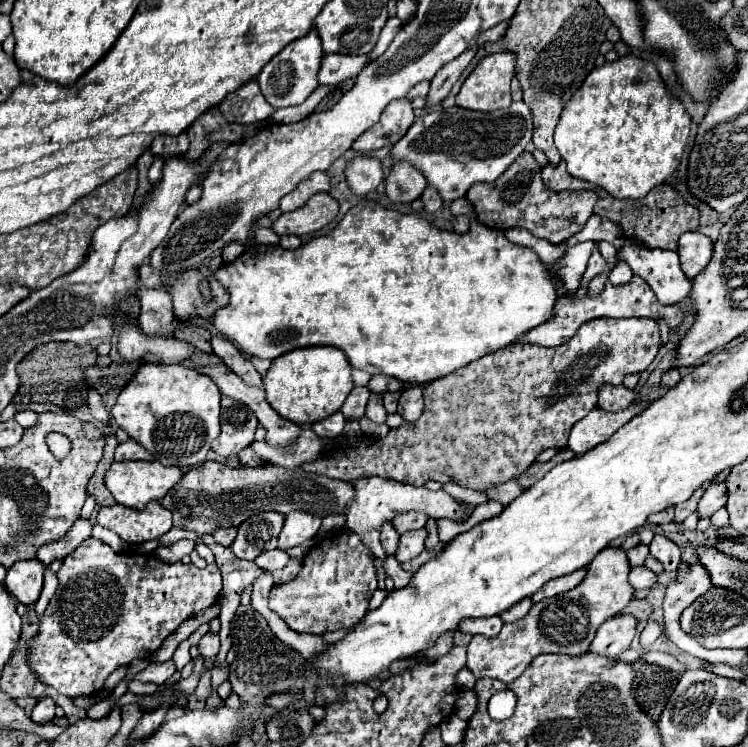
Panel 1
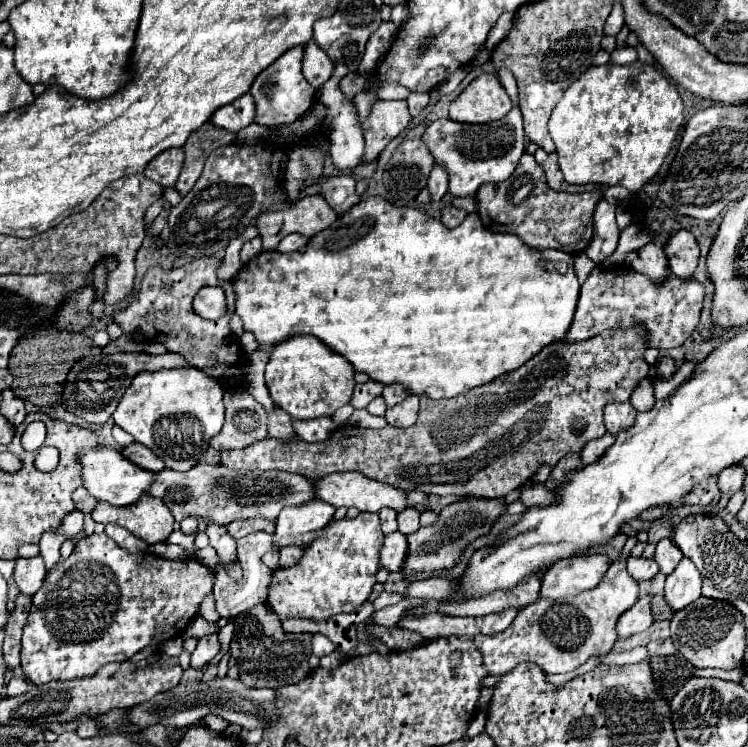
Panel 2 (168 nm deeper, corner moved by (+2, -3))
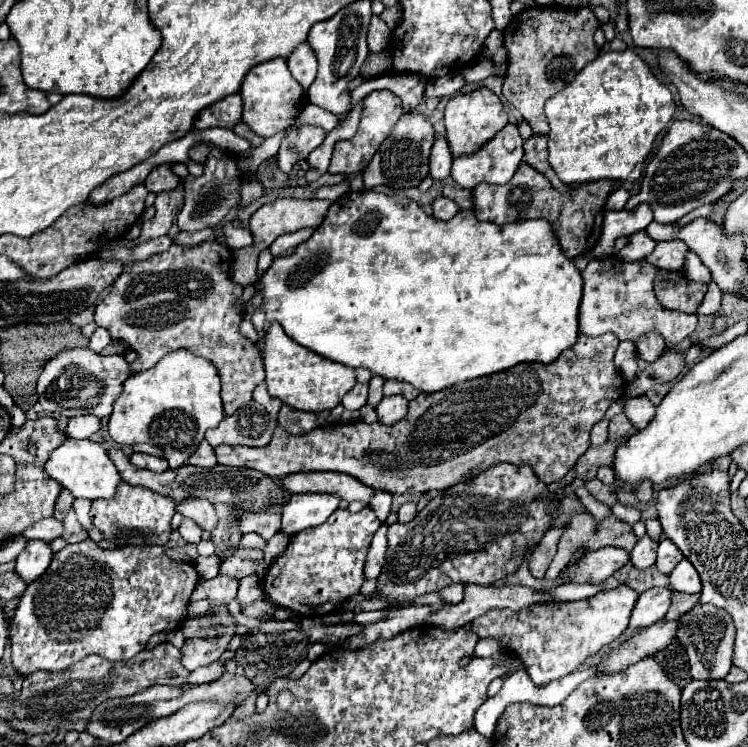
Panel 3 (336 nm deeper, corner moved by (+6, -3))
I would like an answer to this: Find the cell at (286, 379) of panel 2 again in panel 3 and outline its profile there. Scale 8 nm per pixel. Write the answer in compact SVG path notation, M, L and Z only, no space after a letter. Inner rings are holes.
M272 323L266 333L266 347L264 347L264 371L266 371L266 385L268 393L280 399L284 405L294 407L298 411L308 413L322 413L330 411L340 405L342 397L356 385L356 373L352 367L342 363L334 363L300 343L292 341L282 325Z

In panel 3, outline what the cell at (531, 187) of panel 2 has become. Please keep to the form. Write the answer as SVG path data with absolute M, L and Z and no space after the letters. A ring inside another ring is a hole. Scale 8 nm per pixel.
M522 163L514 173L514 179L510 179L510 183L506 185L480 183L478 187L474 187L472 195L474 195L474 213L480 221L506 225L528 219L546 219L552 225L554 235L558 237L562 253L570 259L576 259L596 245L602 233L604 203L612 189L614 189L612 181L600 179L576 187L576 191L572 193L560 193L550 185L550 181L542 173L538 173L528 163Z

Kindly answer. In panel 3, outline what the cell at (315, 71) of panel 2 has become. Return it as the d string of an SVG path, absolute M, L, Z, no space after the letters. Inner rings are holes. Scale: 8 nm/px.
M300 43L290 55L288 55L288 69L292 73L292 77L304 87L308 89L310 83L316 79L316 71L318 71L318 59L312 51L312 47L308 43Z

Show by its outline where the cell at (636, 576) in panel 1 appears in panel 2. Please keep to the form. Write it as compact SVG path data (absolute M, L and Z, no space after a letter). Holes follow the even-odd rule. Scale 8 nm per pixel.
M628 557L628 573L636 579L636 581L646 581L652 579L658 573L658 565L654 559L644 559L644 557Z

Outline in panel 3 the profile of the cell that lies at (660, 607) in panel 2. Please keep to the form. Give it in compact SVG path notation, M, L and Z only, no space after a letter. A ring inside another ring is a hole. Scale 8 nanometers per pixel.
M674 593L672 601L670 601L670 609L666 613L666 621L674 621L678 619L678 615L684 615L686 611L690 611L694 605L698 603L698 595L684 595L684 593Z

